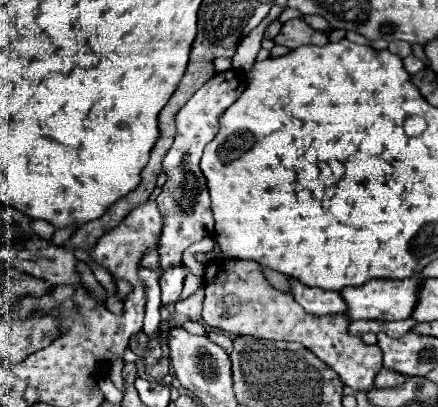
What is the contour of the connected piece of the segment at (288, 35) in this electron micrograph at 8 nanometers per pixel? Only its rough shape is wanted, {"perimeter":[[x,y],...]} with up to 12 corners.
{"perimeter":[[302,18],[282,26],[274,42],[294,50],[328,44],[328,32],[310,28]]}

